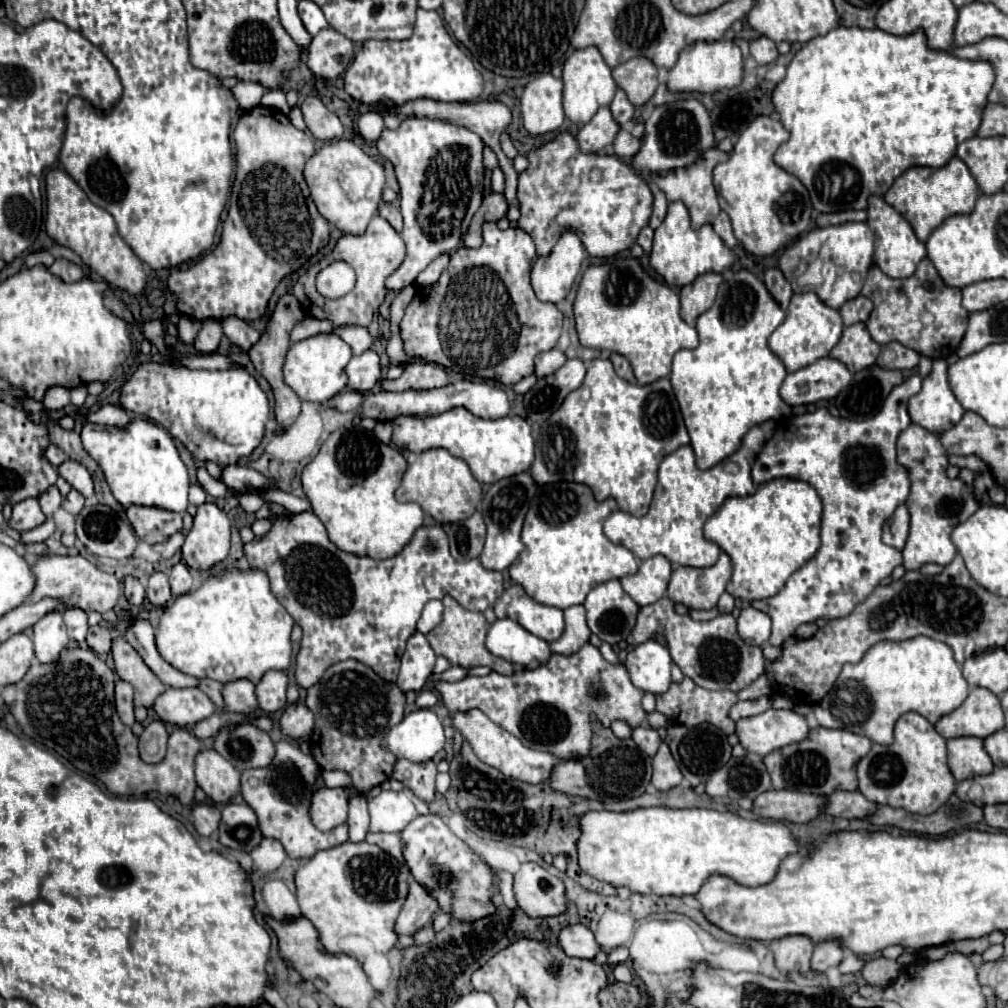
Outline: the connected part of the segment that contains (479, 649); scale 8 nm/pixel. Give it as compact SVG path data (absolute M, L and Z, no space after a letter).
M447 595L447 599L443 599L445 611L443 611L443 623L439 623L431 633L427 633L427 641L431 643L435 655L443 655L447 657L453 665L461 665L465 669L469 667L477 667L477 665L487 665L493 671L499 671L503 675L511 675L511 671L515 671L515 665L489 653L485 647L485 637L487 637L487 629L489 623L485 619L483 613L479 611L469 611L465 607L461 607L459 603L455 603L455 599L451 599Z

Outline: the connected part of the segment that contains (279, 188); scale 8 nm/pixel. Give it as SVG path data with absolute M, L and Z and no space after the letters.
M259 105L239 117L233 139L237 147L237 173L221 241L211 253L201 257L189 269L171 269L169 275L169 289L177 295L177 309L197 321L223 321L231 315L237 315L243 321L261 319L267 313L269 299L279 281L301 269L329 243L329 223L319 215L305 183L297 179L303 177L303 165L315 153L312 133L308 129L295 129L281 111Z

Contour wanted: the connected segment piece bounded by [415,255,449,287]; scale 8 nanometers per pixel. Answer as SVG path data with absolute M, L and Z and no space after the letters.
M439 255L439 259L435 259L425 271L421 271L419 273L419 277L417 277L417 285L433 285L437 279L439 279L439 275L441 275L441 271L443 271L443 267L447 265L447 261L449 261L449 255Z

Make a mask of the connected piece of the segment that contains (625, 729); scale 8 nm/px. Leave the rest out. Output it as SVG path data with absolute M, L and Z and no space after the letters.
M615 721L611 723L611 731L619 737L619 739L629 739L633 735L633 727L627 725L625 721Z

